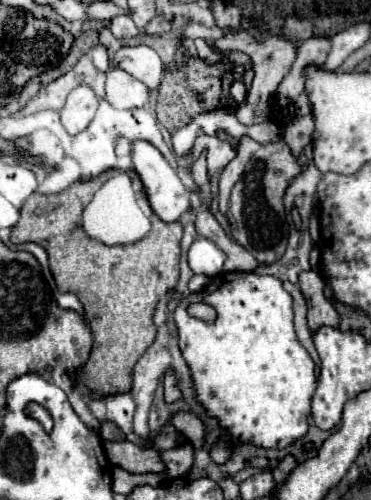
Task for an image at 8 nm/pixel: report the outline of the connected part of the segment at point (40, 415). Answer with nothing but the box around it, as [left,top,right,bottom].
[28,404,52,432]

